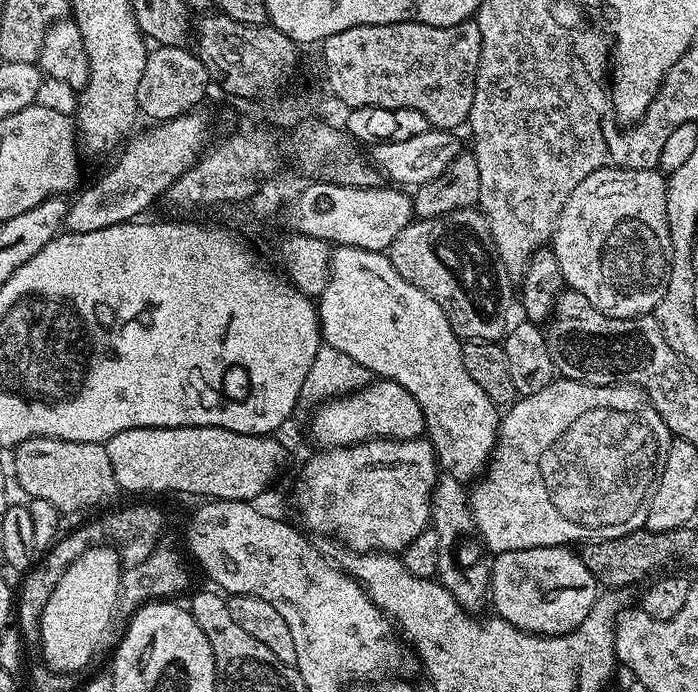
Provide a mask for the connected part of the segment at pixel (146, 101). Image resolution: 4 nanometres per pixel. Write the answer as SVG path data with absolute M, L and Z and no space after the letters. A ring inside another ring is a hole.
M156 46L146 58L146 70L142 70L142 78L138 81L138 106L141 117L152 122L173 120L185 116L187 112L199 109L204 95L210 89L210 81L206 74L206 66L202 66L199 56L187 47Z

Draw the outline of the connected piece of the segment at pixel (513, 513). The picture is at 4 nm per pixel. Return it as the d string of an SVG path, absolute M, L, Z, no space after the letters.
M557 378L550 386L546 386L546 390L538 390L538 394L519 397L503 413L492 459L488 461L487 468L470 488L475 531L478 536L480 532L485 546L492 554L531 548L558 548L571 545L573 543L571 540L576 540L575 542L609 540L641 531L646 525L646 514L650 514L650 502L654 502L654 490L658 490L662 470L666 470L666 454L673 439L672 431L666 426L666 422L662 422L658 410L654 410L654 406L648 400L648 395L640 388L635 388L633 384L584 384L581 380Z

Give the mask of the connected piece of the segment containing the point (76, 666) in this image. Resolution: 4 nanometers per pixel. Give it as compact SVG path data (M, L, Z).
M90 546L58 578L50 602L42 610L41 642L42 660L56 672L80 672L92 660L108 623L116 614L116 599L120 597L122 565L120 554L112 546Z

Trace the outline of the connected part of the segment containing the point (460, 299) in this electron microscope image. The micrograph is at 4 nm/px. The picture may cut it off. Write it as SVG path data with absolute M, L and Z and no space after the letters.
M479 207L454 210L450 214L425 220L413 219L402 230L402 234L394 238L394 242L386 249L386 255L394 270L398 270L398 274L402 274L408 284L418 286L418 290L430 294L430 298L434 298L434 302L442 306L450 326L461 341L503 341L510 324L508 307L514 304L514 284L502 266L500 255L494 246L494 238L490 234L488 220Z

